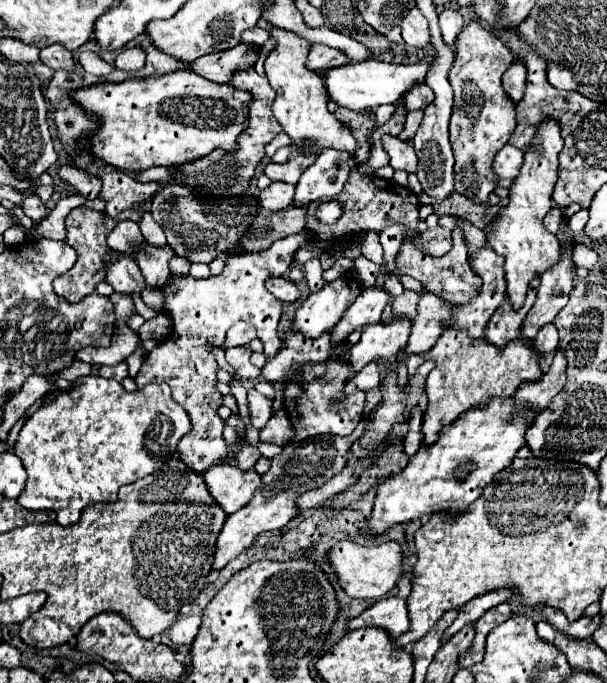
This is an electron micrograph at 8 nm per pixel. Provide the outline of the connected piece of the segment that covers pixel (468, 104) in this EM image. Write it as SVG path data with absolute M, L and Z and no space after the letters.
M471 20L455 42L455 62L449 72L449 82L455 92L451 112L451 146L455 154L455 190L475 202L487 202L497 186L493 174L493 158L505 146L515 130L515 104L505 94L501 78L513 64L511 50L479 20Z

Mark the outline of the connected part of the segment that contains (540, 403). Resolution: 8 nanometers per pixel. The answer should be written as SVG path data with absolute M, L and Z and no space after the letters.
M557 350L553 364L549 370L537 380L537 382L523 382L515 396L519 402L525 402L525 406L537 406L537 414L543 410L545 404L551 402L551 398L565 386L565 350Z

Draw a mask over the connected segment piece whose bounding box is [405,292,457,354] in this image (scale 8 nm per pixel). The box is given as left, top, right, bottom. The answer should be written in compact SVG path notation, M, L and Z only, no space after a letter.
M427 292L419 302L419 314L413 318L413 330L405 346L405 352L423 354L431 350L439 340L439 334L443 332L445 324L451 322L455 308L457 306L441 302L441 298Z

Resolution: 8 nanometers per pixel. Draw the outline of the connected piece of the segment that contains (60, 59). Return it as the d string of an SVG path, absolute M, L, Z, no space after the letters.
M53 44L53 46L47 46L45 50L41 50L41 60L43 60L43 64L47 64L53 70L67 70L69 72L75 68L71 50L67 50L61 44Z

